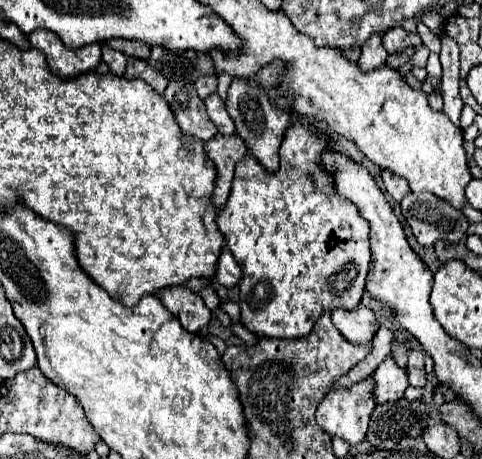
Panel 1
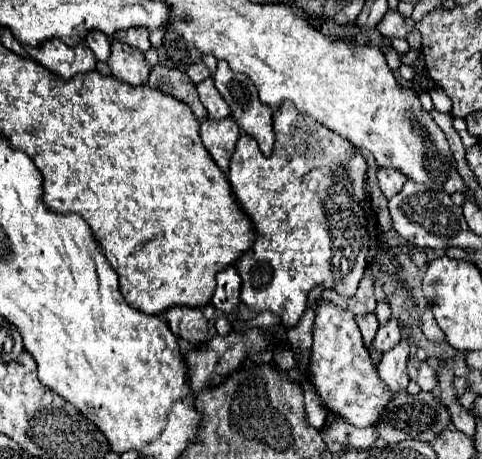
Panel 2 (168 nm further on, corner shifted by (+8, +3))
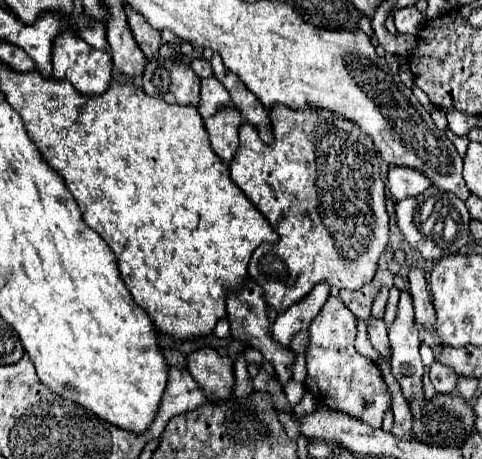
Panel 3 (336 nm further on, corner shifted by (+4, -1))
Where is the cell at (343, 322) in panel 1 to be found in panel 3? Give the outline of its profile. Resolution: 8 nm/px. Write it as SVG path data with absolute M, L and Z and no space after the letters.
M368 319L368 337L372 341L372 347L380 353L380 355L390 355L390 343L388 343L388 331L382 319Z

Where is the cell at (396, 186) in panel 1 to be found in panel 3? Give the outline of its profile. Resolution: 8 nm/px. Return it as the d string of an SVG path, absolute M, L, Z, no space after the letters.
M392 167L388 171L388 185L390 195L394 201L402 201L406 197L416 197L424 189L430 187L430 181L420 175L416 169L404 169L404 167Z

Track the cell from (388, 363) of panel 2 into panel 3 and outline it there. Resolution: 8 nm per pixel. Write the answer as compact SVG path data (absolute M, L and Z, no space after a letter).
M408 291L400 293L398 317L390 329L390 347L392 347L392 373L398 379L402 393L406 399L422 397L422 377L424 365L418 355L420 337L418 327L414 323L414 307L412 295Z

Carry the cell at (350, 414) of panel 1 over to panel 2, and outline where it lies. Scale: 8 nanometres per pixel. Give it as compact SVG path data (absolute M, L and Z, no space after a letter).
M326 299L318 303L314 319L314 341L310 347L308 381L318 391L320 399L324 401L324 407L340 415L346 423L354 427L376 425L376 419L380 419L384 407L388 407L392 399L392 393L376 375L370 353L362 343L354 315Z

